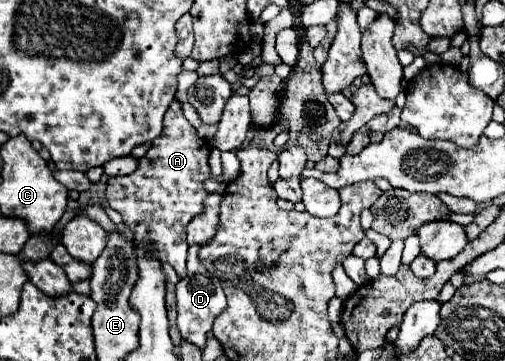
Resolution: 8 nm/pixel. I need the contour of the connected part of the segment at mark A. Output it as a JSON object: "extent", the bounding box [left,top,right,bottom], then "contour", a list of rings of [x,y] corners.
{"extent":[106,100,212,276],"contour":[[[174,100],[164,116],[162,136],[138,160],[138,168],[128,176],[110,176],[106,186],[106,200],[122,214],[124,224],[134,234],[134,244],[150,248],[156,260],[172,264],[180,276],[186,272],[186,226],[204,210],[208,196],[204,190],[204,182],[212,176],[208,156],[210,142],[196,134],[196,128],[182,114],[182,104]]]}

